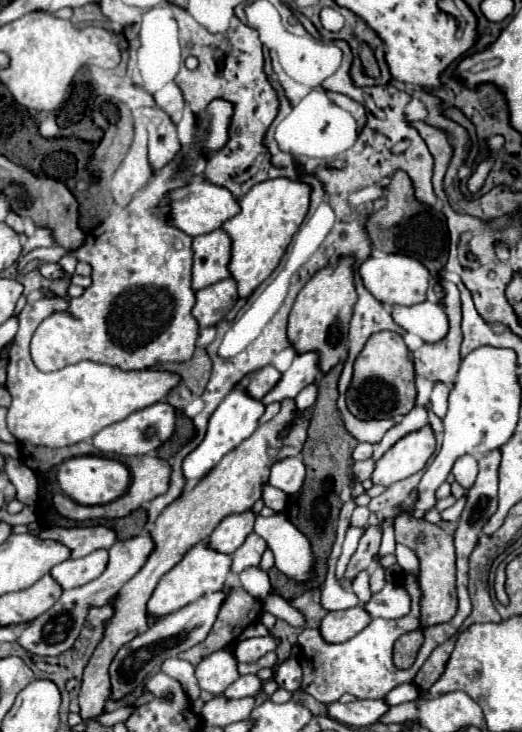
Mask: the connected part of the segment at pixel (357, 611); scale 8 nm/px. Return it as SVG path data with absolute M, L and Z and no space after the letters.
M362 606L336 610L326 614L326 618L320 624L320 632L326 642L346 642L360 630L364 630L370 624L370 620L372 616L368 616L368 612L364 612Z

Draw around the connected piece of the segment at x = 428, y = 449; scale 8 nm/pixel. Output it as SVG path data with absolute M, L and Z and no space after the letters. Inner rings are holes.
M426 424L420 432L410 432L400 438L378 462L372 474L374 484L390 486L398 480L404 480L426 466L430 456L436 450L436 438L432 426Z

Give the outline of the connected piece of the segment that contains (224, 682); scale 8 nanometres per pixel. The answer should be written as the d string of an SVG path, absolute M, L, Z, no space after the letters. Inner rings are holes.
M232 648L216 650L196 666L196 678L202 690L220 696L232 682L238 680L238 660Z

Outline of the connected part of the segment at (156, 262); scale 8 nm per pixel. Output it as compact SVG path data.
M212 100L208 108L200 114L200 120L194 124L194 138L188 146L190 150L180 150L176 158L164 166L140 194L126 206L112 212L78 250L64 250L62 246L36 248L26 258L56 262L64 254L72 252L80 262L92 266L92 286L80 298L72 298L66 312L56 312L48 316L32 338L32 360L42 372L60 370L68 364L80 360L94 360L110 366L120 366L122 370L144 370L160 362L184 362L190 360L196 348L198 330L192 308L196 304L196 292L192 290L192 238L184 234L170 222L170 192L184 188L196 176L196 162L206 160L212 152L218 152L228 142L228 124L232 124L232 102L230 100Z

